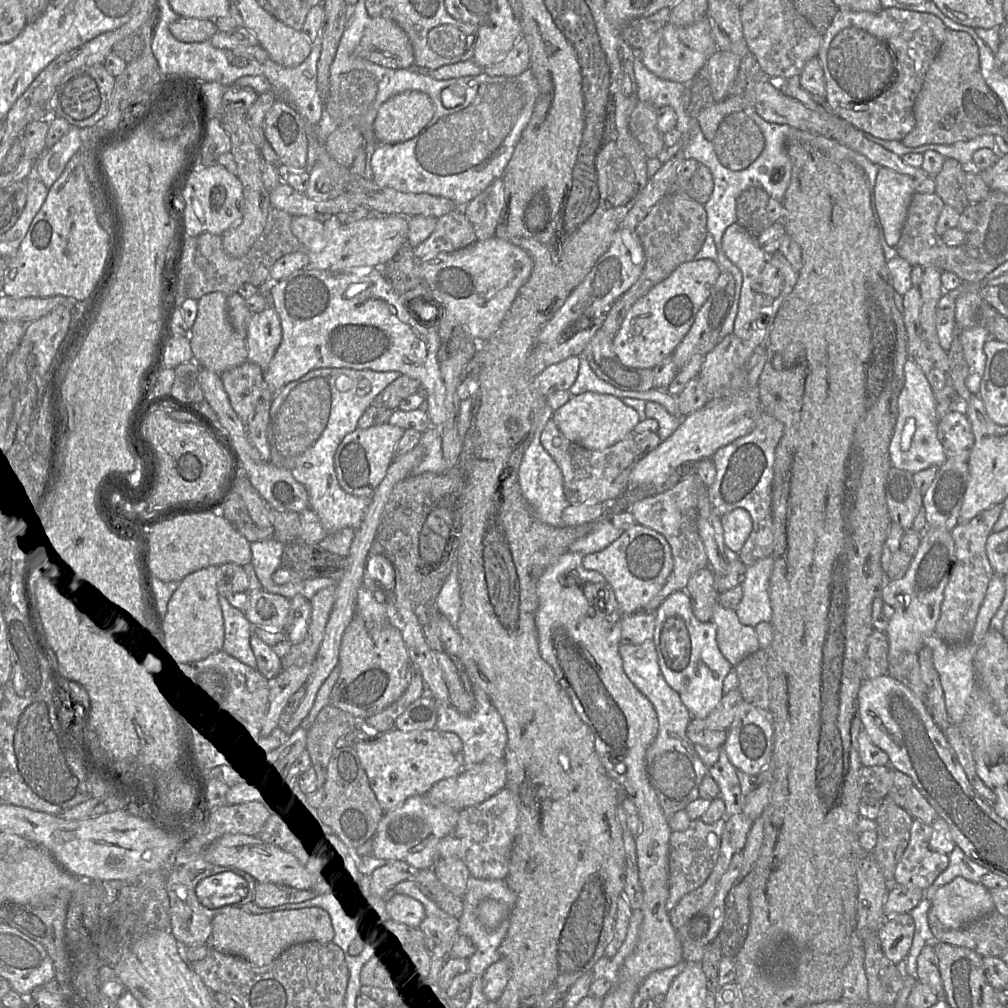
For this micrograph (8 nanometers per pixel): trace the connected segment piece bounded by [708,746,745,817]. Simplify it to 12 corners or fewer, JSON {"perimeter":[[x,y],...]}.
{"perimeter":[[723,748],[708,769],[725,803],[725,817],[742,813],[737,769]]}

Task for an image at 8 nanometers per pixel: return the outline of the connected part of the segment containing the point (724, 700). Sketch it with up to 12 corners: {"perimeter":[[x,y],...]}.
{"perimeter":[[739,689],[723,694],[716,708],[690,722],[686,733],[728,731],[743,701]]}

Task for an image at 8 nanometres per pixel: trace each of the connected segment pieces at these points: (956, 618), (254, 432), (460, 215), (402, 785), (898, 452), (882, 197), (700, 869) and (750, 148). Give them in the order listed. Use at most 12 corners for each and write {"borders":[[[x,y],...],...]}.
{"borders":[[[994,504],[951,531],[955,564],[935,633],[949,644],[972,635],[995,575],[985,544]],[[380,268],[272,282],[282,338],[246,424],[263,461],[273,398],[319,368],[397,371],[446,420],[432,328]],[[463,210],[437,219],[416,248],[429,260],[478,241]],[[442,733],[355,750],[384,813],[463,768]],[[918,365],[904,386],[889,444],[893,467],[939,467],[936,401]],[[879,169],[874,197],[890,247],[900,240],[913,178]],[[692,820],[669,841],[668,911],[700,887],[719,856],[724,820]],[[744,111],[719,125],[713,147],[732,171],[748,168],[765,140]]]}

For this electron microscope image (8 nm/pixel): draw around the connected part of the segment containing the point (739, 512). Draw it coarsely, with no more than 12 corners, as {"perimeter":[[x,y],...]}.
{"perimeter":[[736,508],[722,516],[725,546],[739,553],[753,528]]}

